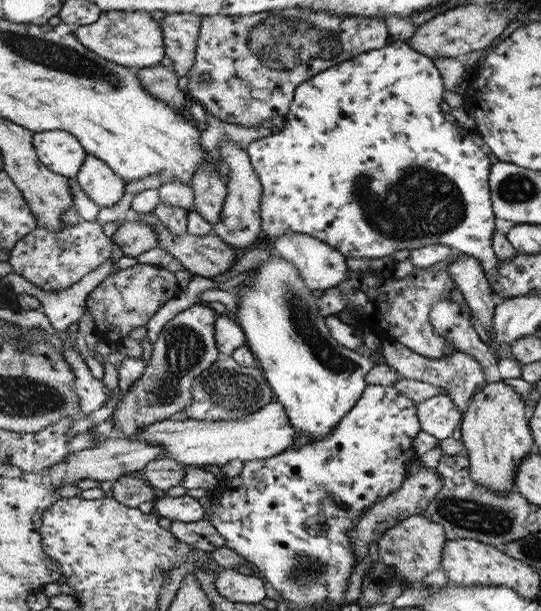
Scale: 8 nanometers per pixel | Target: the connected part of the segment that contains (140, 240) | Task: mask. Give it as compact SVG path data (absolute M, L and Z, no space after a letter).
M127 219L119 225L113 236L114 245L120 247L125 256L138 257L159 243L155 229L146 222Z

